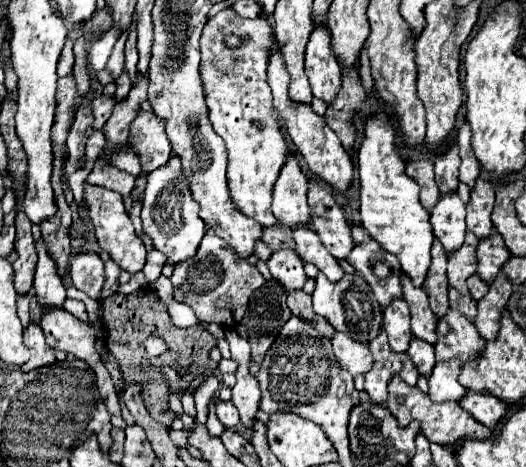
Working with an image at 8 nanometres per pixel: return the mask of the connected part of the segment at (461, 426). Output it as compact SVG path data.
M397 374L389 382L389 398L387 398L387 408L389 412L399 420L399 426L407 426L411 420L417 420L421 424L421 432L429 442L437 444L453 444L461 442L465 438L475 438L475 440L485 440L491 436L491 430L477 422L469 412L465 412L459 402L449 400L443 404L435 404L429 394L423 394L417 386L407 386Z

